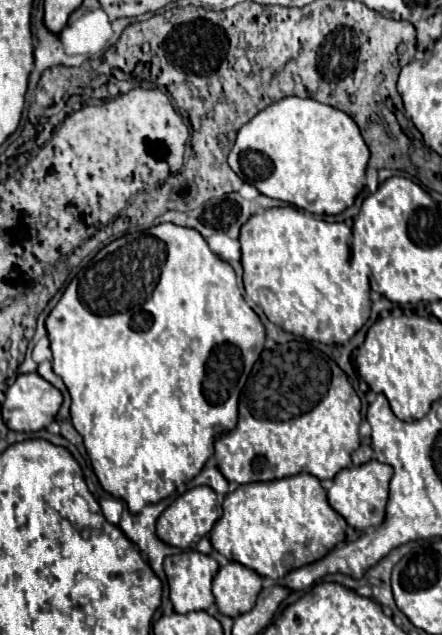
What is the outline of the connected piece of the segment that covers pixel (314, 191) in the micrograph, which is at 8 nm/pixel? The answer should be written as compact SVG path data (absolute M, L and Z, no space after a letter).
M284 97L242 125L228 155L228 163L242 181L254 185L266 197L292 203L314 215L338 215L350 207L356 195L364 189L368 157L368 145L350 115L314 99Z

